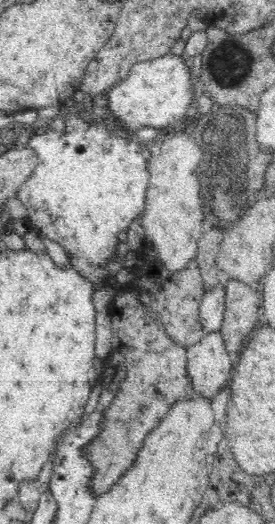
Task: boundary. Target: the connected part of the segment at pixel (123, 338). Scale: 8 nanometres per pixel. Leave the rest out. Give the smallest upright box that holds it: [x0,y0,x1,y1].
[83,285,195,496]

